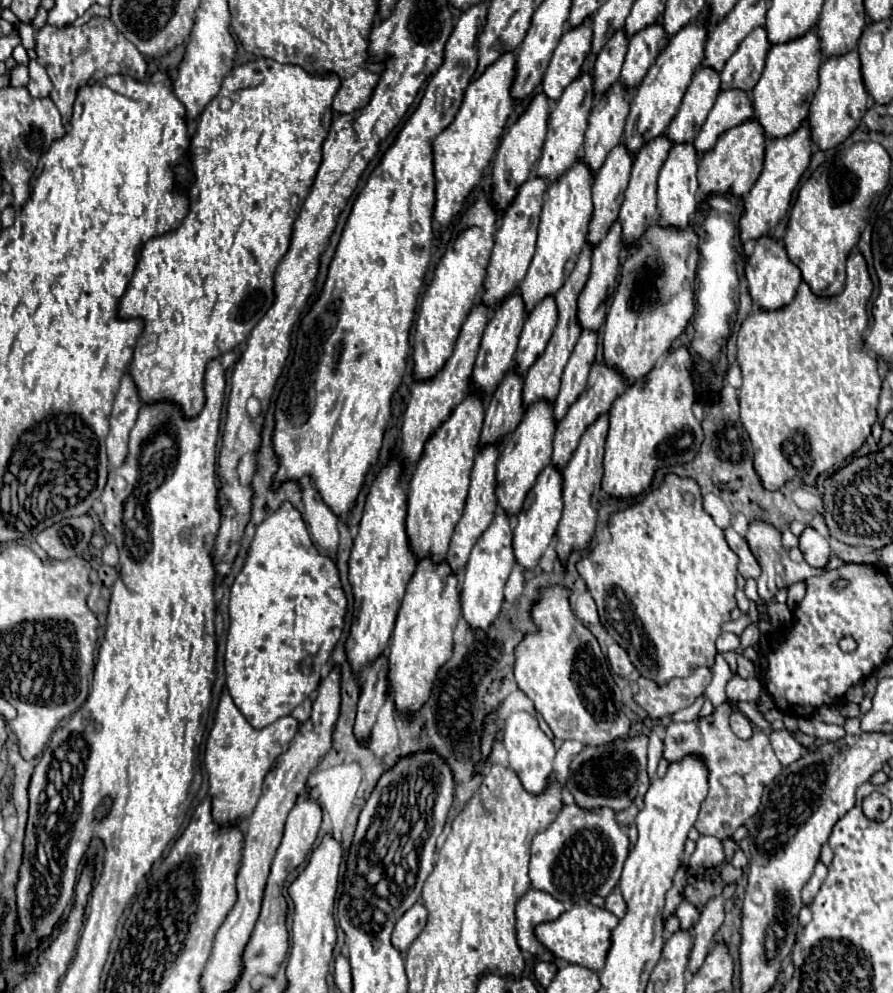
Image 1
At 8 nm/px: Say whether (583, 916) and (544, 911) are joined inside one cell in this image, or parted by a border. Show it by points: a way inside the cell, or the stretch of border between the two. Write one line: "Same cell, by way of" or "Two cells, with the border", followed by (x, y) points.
Two cells, with the border (559, 962), (557, 957), (538, 941), (535, 928), (540, 923), (555, 921), (562, 913), (565, 913), (567, 908)

